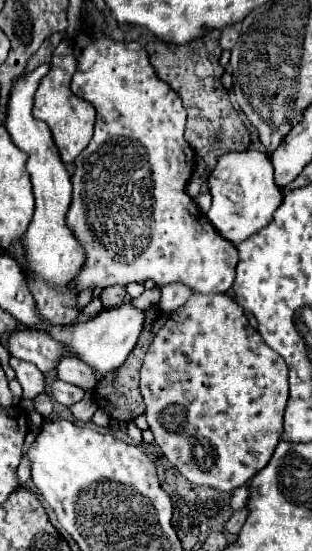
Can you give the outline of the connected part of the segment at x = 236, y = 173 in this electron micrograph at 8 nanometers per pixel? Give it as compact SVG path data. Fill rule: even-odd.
M233 151L225 153L217 159L209 175L209 193L213 197L213 205L207 213L213 227L223 235L227 241L239 245L259 229L263 229L275 209L281 205L281 191L273 181L273 167L265 153L261 151Z

